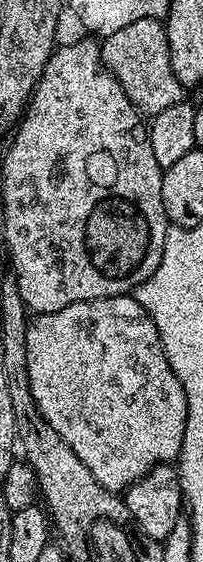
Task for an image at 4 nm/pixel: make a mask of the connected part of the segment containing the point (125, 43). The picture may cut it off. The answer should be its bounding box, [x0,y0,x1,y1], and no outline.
[100,18,186,117]

